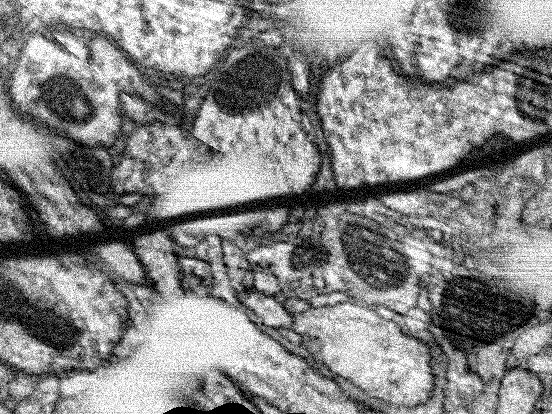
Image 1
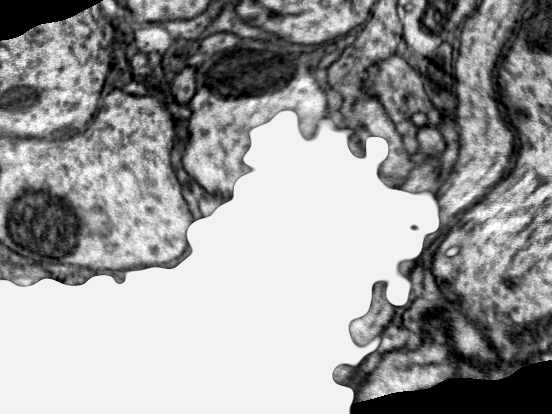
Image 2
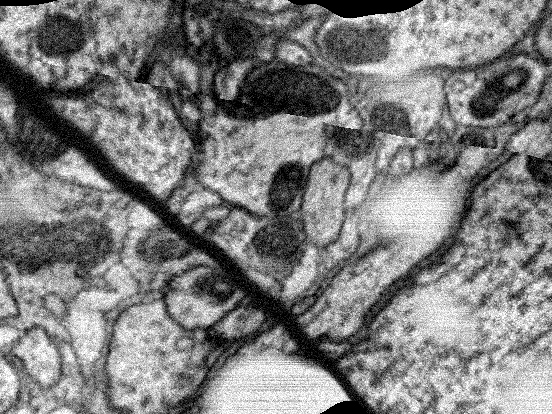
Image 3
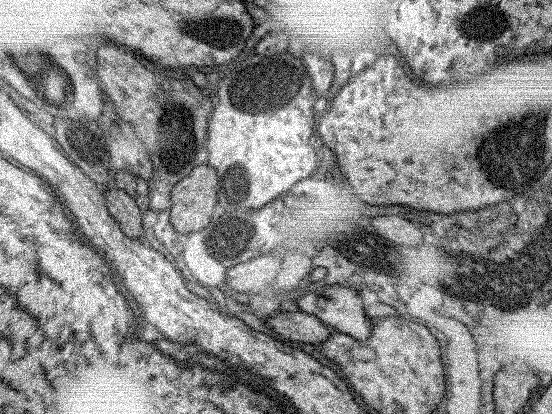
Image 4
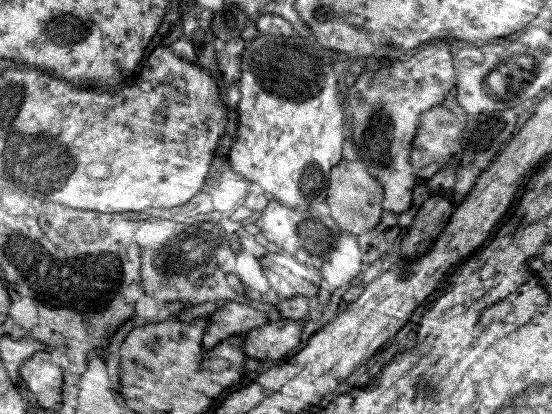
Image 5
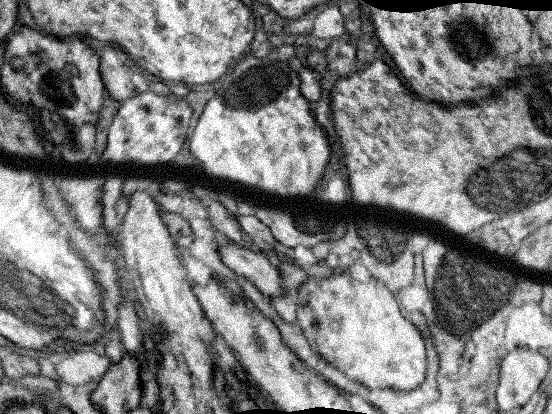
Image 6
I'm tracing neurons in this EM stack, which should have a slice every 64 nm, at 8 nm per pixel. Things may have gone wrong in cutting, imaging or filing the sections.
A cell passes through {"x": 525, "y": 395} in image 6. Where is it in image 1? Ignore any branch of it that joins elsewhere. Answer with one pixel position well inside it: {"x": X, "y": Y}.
{"x": 520, "y": 390}

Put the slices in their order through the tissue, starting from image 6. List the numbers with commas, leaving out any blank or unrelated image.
6, 1, 2, 5, 4, 3

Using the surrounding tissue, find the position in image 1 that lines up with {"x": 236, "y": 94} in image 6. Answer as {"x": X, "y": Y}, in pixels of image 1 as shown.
{"x": 230, "y": 90}

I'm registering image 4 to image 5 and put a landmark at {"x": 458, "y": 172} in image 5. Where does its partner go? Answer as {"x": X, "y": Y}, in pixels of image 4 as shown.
{"x": 111, "y": 180}

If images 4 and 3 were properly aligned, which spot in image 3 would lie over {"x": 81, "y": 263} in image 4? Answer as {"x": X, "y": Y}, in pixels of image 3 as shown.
{"x": 446, "y": 280}

